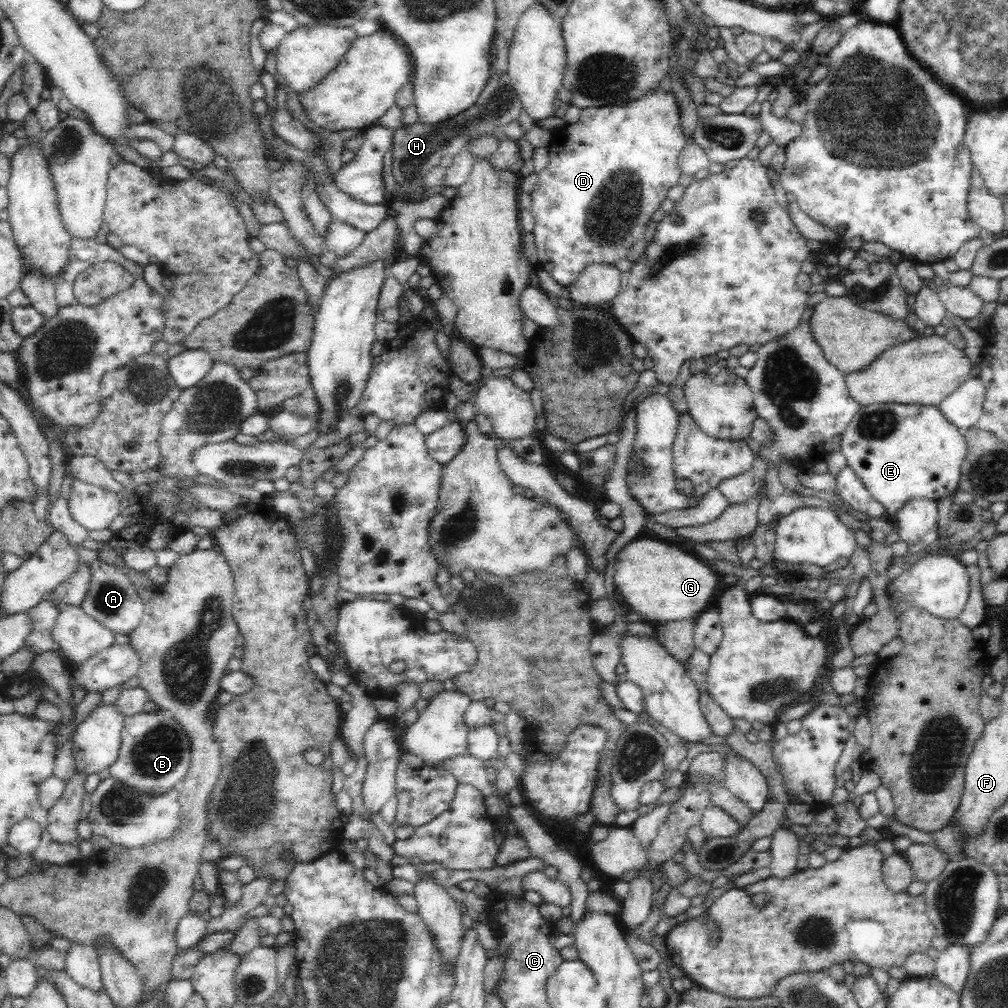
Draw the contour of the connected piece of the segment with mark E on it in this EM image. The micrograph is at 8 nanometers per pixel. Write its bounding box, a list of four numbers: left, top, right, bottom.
[841,403,967,520]

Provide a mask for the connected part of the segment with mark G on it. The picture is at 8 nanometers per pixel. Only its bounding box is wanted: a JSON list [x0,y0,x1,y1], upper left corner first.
[614,537,720,623]

